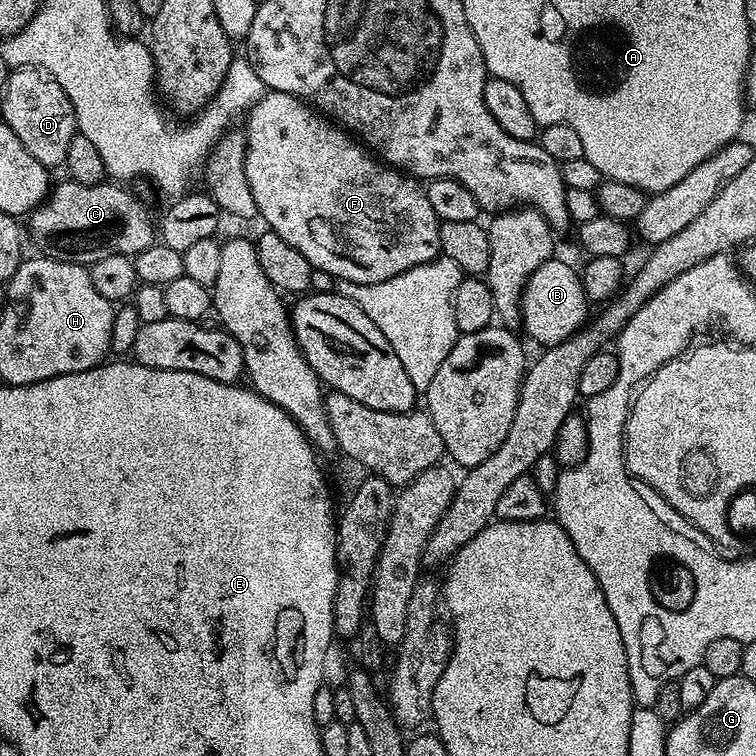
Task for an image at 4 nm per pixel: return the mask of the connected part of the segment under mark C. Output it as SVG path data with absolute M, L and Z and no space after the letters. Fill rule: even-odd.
M64 178L49 191L48 199L33 208L27 217L32 240L44 248L45 257L90 266L106 254L135 258L154 243L154 220L119 183L83 184Z

